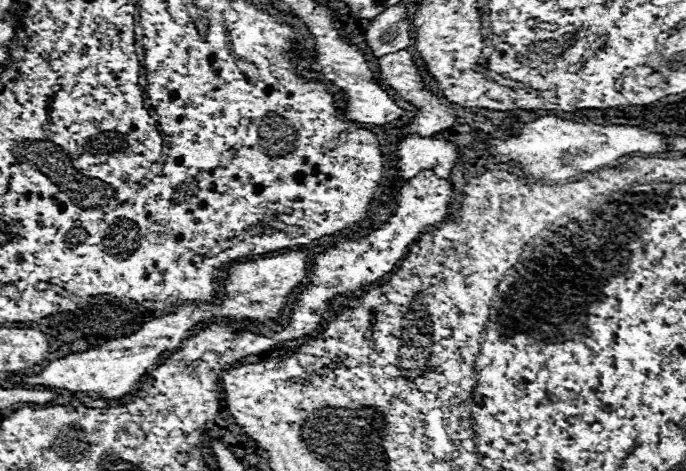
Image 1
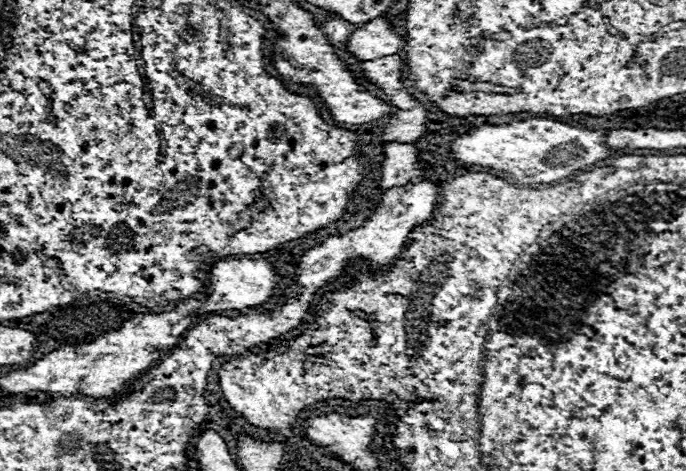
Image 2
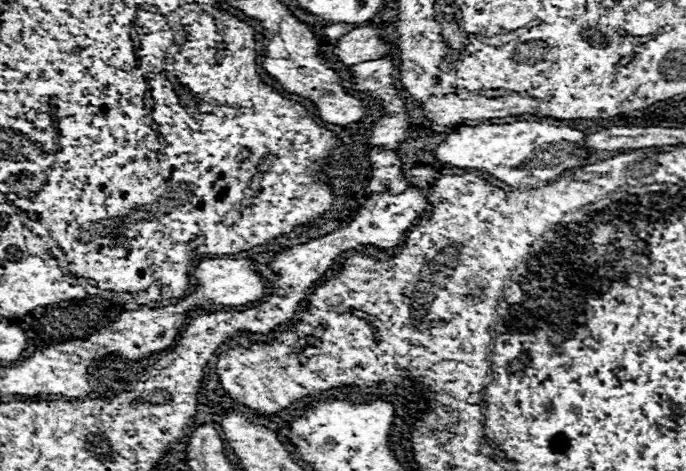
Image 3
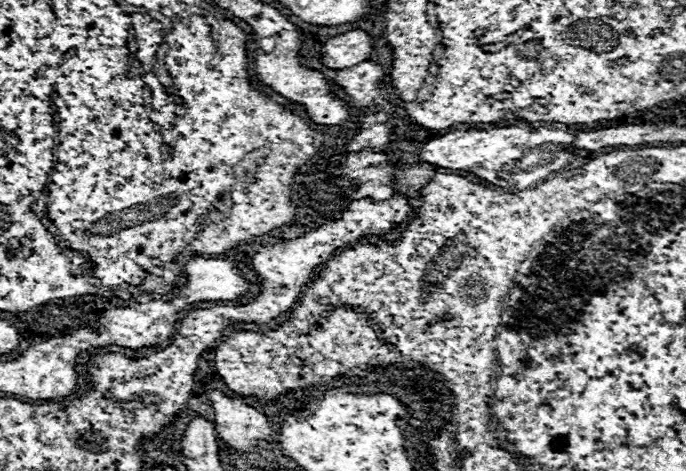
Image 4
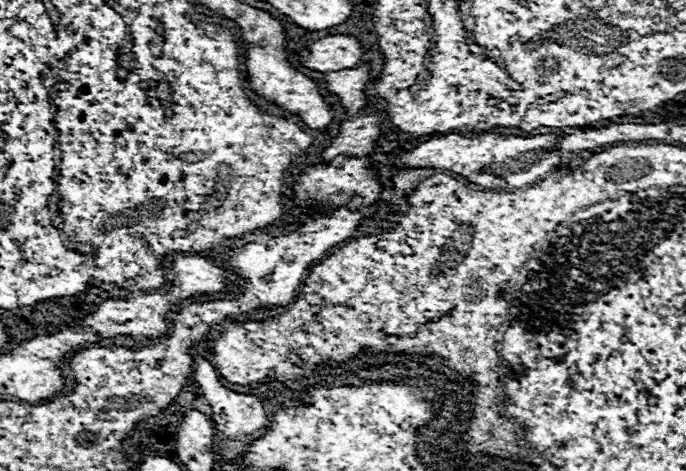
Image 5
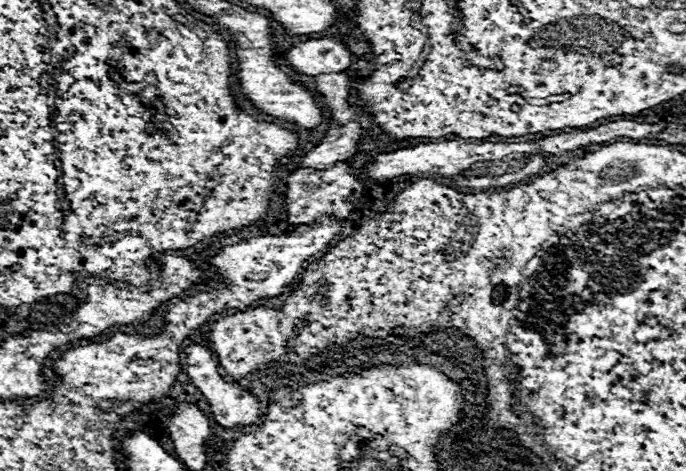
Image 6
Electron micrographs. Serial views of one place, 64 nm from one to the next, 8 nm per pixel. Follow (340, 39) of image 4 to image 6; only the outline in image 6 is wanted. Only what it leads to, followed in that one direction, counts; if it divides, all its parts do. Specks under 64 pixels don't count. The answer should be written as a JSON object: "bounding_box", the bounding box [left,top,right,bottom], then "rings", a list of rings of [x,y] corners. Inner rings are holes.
{"bounding_box":[286,38,352,76],"rings":[[[318,38],[298,44],[286,52],[286,60],[296,72],[318,76],[342,72],[352,64],[352,52],[342,40],[336,38]]]}

